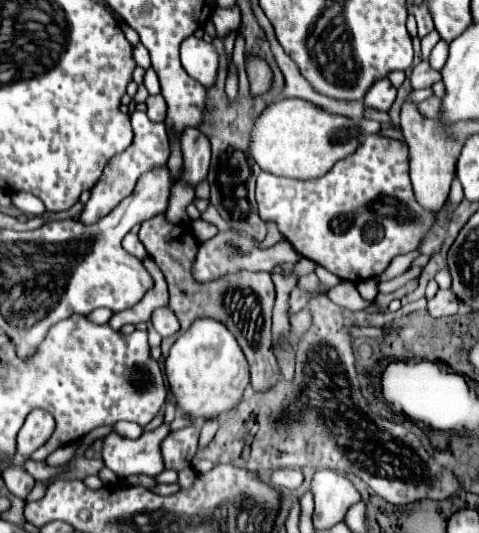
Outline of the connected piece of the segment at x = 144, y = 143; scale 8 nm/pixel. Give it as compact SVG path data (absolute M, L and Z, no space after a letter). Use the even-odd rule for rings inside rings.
M132 113L132 129L134 129L132 145L108 161L108 165L102 171L102 177L90 189L90 199L88 199L88 203L80 215L80 221L94 223L100 217L108 215L124 197L128 197L134 191L140 175L148 173L156 167L164 167L164 163L168 161L168 137L166 137L166 125L164 123L150 121L146 113Z

